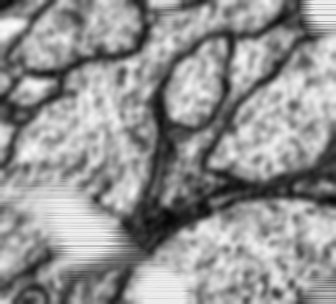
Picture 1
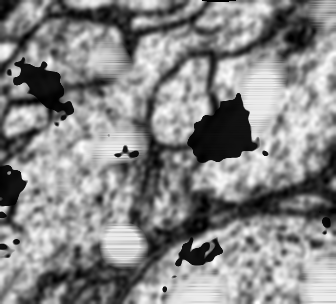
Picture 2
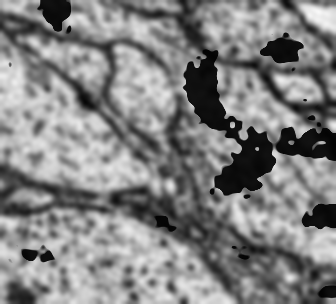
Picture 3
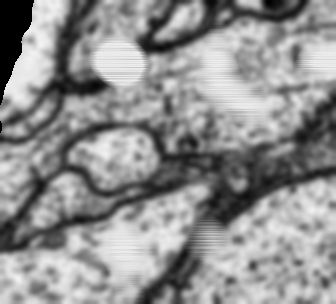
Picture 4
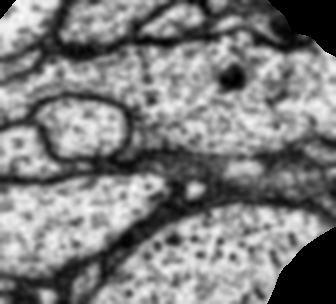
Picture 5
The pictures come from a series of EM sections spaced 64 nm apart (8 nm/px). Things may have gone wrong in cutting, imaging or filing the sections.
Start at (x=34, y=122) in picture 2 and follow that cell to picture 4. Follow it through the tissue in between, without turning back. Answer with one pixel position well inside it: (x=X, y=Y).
(x=182, y=22)

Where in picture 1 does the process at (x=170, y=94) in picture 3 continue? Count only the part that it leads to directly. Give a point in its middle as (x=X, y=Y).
(x=196, y=85)

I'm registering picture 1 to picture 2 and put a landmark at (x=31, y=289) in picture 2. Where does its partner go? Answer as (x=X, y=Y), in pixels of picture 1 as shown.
(x=37, y=260)

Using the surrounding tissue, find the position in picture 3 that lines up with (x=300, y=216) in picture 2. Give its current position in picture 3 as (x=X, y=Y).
(x=33, y=211)

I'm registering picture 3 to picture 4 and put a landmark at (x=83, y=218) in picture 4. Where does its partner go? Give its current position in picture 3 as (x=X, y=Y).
(x=71, y=90)

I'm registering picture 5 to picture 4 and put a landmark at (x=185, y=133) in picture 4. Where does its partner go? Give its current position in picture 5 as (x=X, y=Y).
(x=156, y=122)

